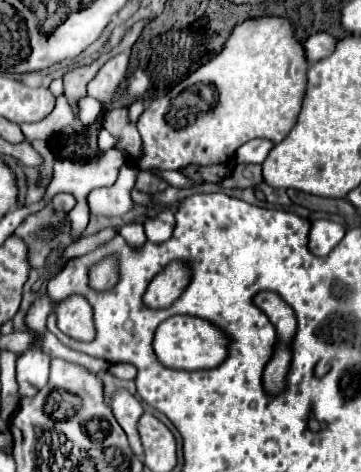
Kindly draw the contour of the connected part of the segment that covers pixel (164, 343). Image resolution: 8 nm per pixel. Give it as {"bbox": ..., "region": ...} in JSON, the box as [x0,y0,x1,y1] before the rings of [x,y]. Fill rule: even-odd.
{"bbox":[154,316,228,370],"region":[[[172,316],[164,320],[154,336],[154,352],[158,360],[170,368],[180,370],[204,370],[220,366],[228,356],[228,336],[222,328],[200,320],[196,316]]]}

